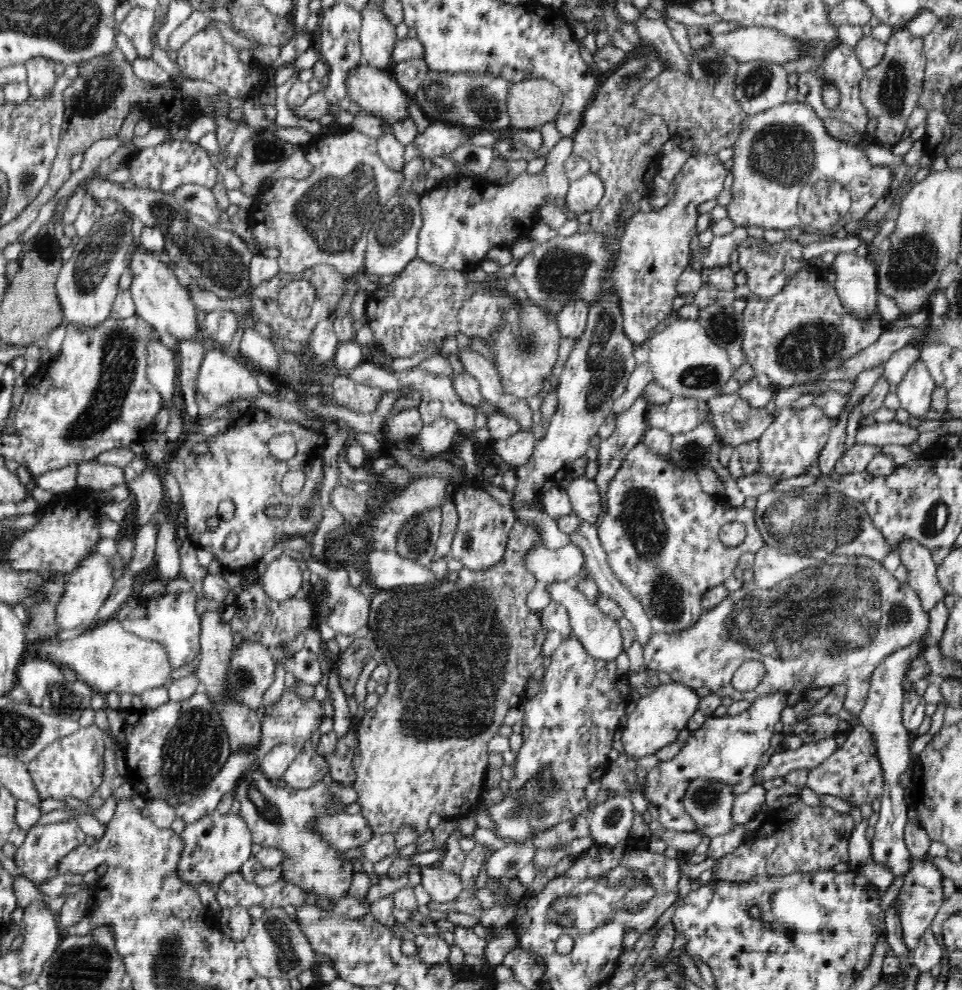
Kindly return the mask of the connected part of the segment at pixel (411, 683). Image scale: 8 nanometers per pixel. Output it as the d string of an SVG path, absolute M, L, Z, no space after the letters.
M515 522L513 527L511 528L509 539L506 547L506 554L504 554L504 558L498 566L494 568L488 568L487 571L472 571L468 568L463 568L459 572L459 578L456 582L449 582L447 580L441 582L440 584L435 584L432 588L405 588L405 587L396 587L394 590L383 591L383 590L374 590L372 592L372 596L368 596L368 601L371 602L371 611L369 615L368 626L370 627L370 633L373 637L379 652L383 655L383 659L385 660L385 664L390 671L390 676L388 678L388 682L386 684L387 690L383 696L380 696L380 701L377 706L374 706L372 710L368 710L362 720L360 720L361 725L359 726L357 736L359 740L359 751L360 756L354 760L354 771L356 771L356 776L353 778L352 788L354 788L356 792L356 802L360 803L360 814L366 818L370 827L372 827L372 831L374 831L374 835L378 836L378 834L386 834L386 832L391 832L391 834L397 834L396 830L398 828L402 828L402 824L410 824L410 826L414 826L416 830L418 830L419 836L424 834L424 831L429 828L429 816L432 813L436 813L436 815L441 816L442 820L448 819L451 816L465 816L468 814L474 815L478 808L484 806L484 800L482 799L482 794L484 788L486 788L485 784L485 776L488 765L488 755L489 755L489 740L492 737L495 737L498 733L498 728L504 724L504 717L507 715L508 711L516 707L519 703L526 700L526 682L528 682L528 678L532 677L536 668L540 668L542 664L544 664L544 654L542 654L543 643L545 642L547 631L543 628L542 622L540 619L539 613L534 613L527 605L527 599L530 595L530 592L535 588L538 584L537 579L534 577L534 574L531 574L527 571L527 567L525 566L525 557L529 554L529 550L532 548L536 548L536 546L540 545L540 531L533 530L532 527L528 527L528 525L524 525L524 523Z

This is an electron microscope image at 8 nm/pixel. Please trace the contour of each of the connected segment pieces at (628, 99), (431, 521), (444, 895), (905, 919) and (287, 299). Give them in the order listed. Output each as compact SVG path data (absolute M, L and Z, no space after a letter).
M642 48L636 58L628 60L622 68L614 71L606 82L597 88L595 96L584 110L582 126L573 136L573 153L590 164L590 171L600 176L604 196L597 208L592 210L591 229L604 235L604 251L608 251L610 263L619 254L619 244L628 224L640 212L640 199L649 197L655 176L660 170L660 154L663 145L670 140L666 122L659 116L640 111L634 107L634 96L658 74L666 70L660 64L658 51Z
M440 506L410 518L396 536L397 554L420 565L430 565L441 535Z
M426 865L421 875L421 885L434 902L450 902L462 892L463 884L458 874Z
M930 861L914 863L908 876L905 876L903 885L899 890L899 903L903 907L899 912L899 919L902 927L903 941L907 944L910 952L916 948L918 940L932 924L938 908L944 902L944 893L942 893L941 870L932 865Z
M298 278L289 281L279 292L279 307L285 314L293 318L304 318L311 313L316 290L306 279Z

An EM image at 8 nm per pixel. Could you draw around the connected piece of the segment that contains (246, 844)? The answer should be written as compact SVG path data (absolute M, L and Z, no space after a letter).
M214 811L192 824L186 824L179 836L183 841L183 847L176 873L194 889L202 881L217 888L217 884L223 881L227 874L240 871L252 855L252 832L240 814L228 812L221 815Z

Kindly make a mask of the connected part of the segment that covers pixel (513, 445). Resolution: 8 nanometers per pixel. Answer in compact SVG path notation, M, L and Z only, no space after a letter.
M520 430L505 439L490 442L495 453L503 462L513 468L521 467L532 456L534 445L537 443L533 431Z

